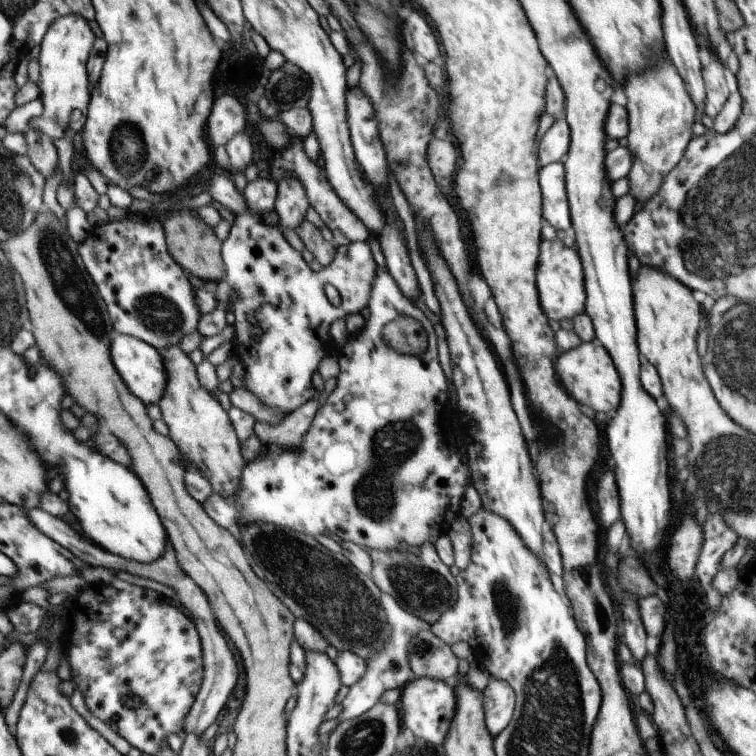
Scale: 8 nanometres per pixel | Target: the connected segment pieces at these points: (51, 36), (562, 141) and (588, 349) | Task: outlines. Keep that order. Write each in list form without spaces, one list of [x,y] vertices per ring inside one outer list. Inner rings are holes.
[[[67,15],[52,24],[43,39],[39,54],[39,88],[43,101],[43,116],[31,120],[30,127],[35,127],[54,139],[71,139],[83,132],[92,102],[92,80],[89,76],[88,60],[95,42],[95,34],[85,17]]]
[[[562,117],[553,121],[543,134],[537,147],[537,156],[541,166],[561,161],[568,152],[570,132],[566,120]]]
[[[597,339],[582,342],[579,347],[561,354],[556,363],[556,372],[571,396],[584,411],[611,412],[621,404],[623,384],[610,354]]]

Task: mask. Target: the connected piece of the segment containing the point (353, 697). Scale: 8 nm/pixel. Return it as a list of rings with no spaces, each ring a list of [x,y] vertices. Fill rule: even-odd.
[[[381,593],[380,599],[385,615],[388,616],[390,639],[382,649],[379,649],[377,653],[373,653],[368,659],[365,659],[365,672],[361,680],[348,688],[347,695],[341,703],[343,707],[342,712],[336,718],[339,721],[337,725],[340,725],[344,720],[349,720],[369,710],[385,690],[390,688],[401,689],[412,679],[412,672],[408,661],[408,644],[419,632],[429,631],[430,626],[426,622],[401,608],[394,597]]]

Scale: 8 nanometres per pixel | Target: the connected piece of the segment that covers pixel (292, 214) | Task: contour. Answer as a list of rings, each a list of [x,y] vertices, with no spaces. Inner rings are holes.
[[[285,173],[276,183],[274,210],[279,218],[279,227],[297,228],[304,220],[309,206],[301,181]]]

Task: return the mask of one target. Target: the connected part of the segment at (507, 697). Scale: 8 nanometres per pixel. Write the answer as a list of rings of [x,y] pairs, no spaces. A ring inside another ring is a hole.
[[[493,678],[489,679],[482,693],[485,724],[495,738],[511,720],[515,693],[508,682]]]

